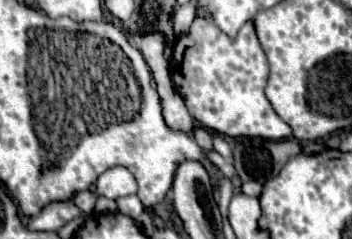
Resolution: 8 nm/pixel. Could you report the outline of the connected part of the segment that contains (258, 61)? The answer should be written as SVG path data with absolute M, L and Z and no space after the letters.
M196 16L190 32L176 40L170 74L188 112L208 130L226 136L268 140L286 140L292 136L292 128L276 114L264 94L268 60L256 38L252 22L246 22L236 40L230 40L212 24L210 18Z

